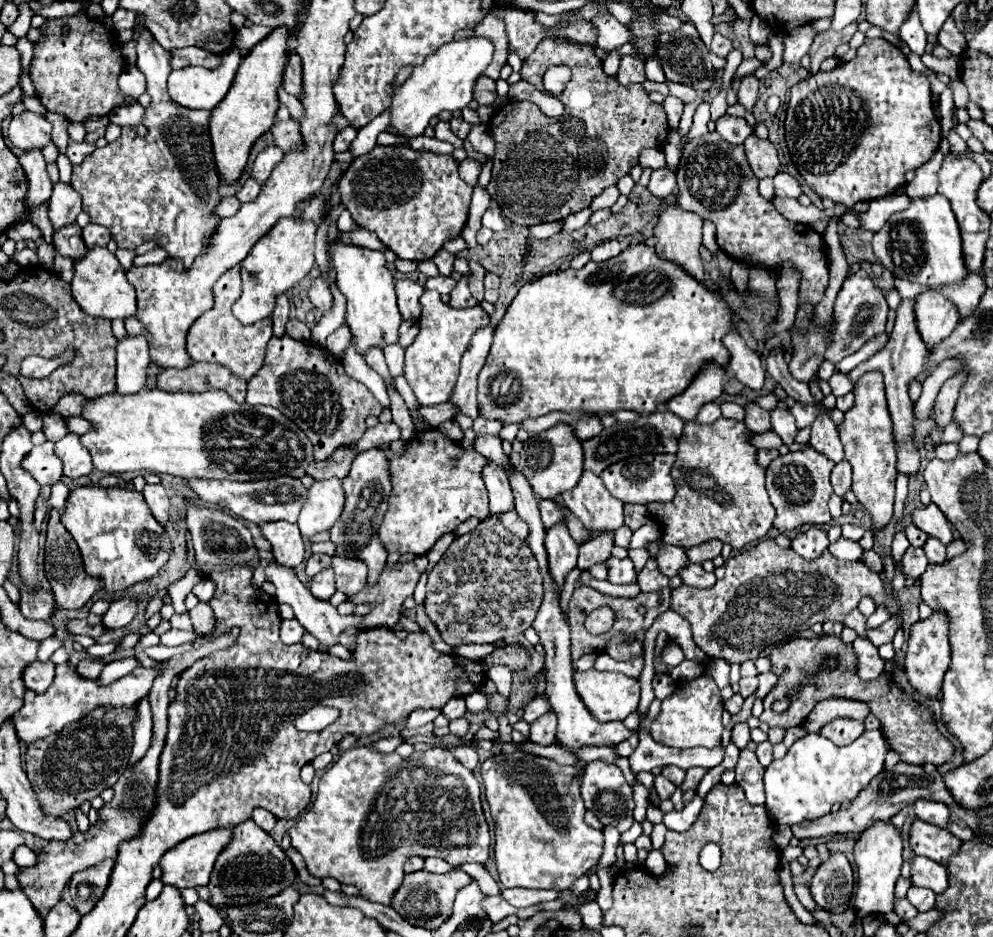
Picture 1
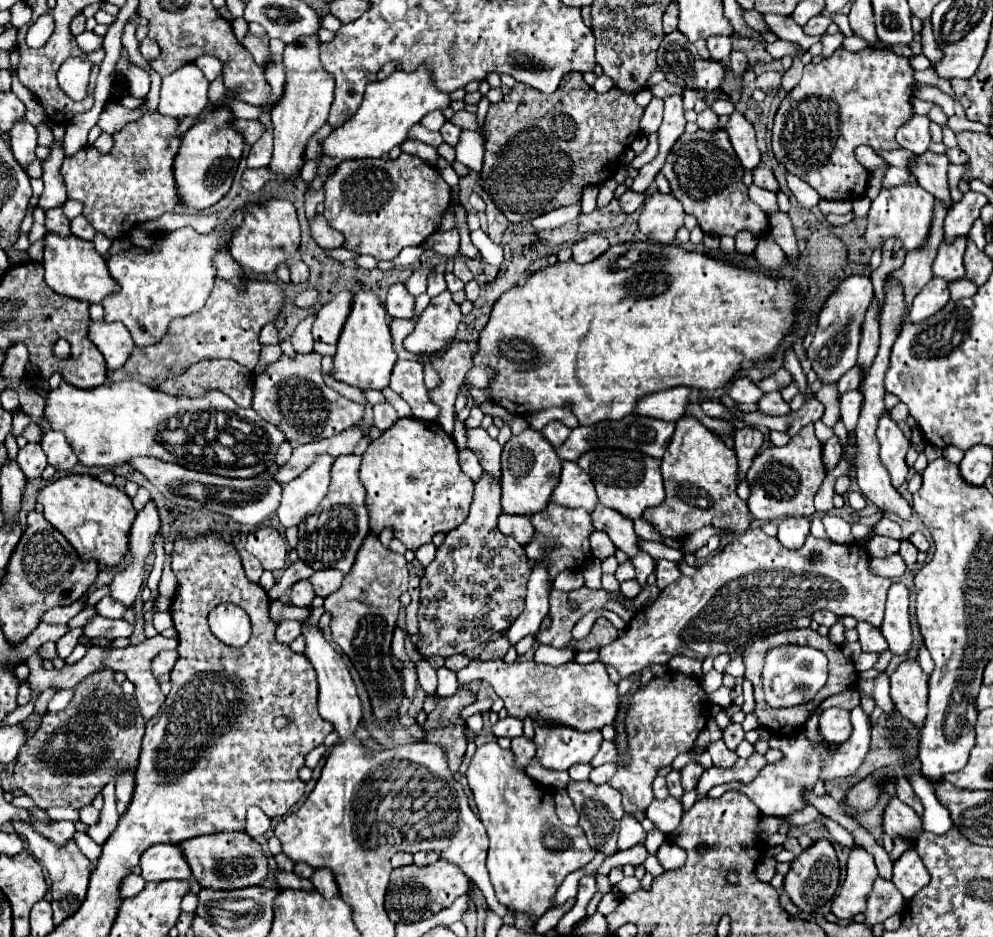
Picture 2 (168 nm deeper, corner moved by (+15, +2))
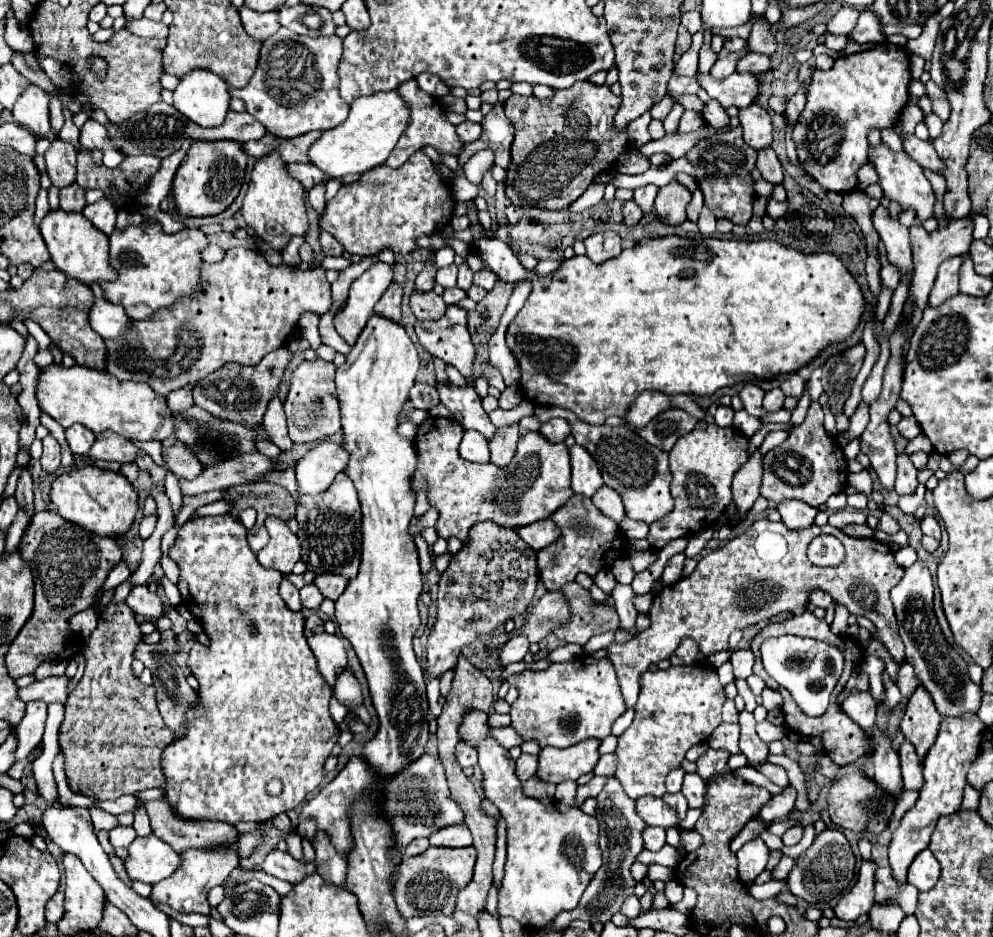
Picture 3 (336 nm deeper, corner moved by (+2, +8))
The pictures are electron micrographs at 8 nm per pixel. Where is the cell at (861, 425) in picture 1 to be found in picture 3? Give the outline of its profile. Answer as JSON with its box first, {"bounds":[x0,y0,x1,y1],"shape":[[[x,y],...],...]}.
{"bounds":[880,263,900,291],"shape":[[[886,263],[886,265],[882,267],[880,275],[882,275],[882,285],[894,291],[896,285],[898,285],[898,281],[900,281],[900,271],[898,271],[898,267],[892,265],[892,263]]]}

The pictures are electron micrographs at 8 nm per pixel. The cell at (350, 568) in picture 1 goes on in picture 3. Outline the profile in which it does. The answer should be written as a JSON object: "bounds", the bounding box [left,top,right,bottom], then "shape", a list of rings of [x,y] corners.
{"bounds":[314,575,348,601],"shape":[[[318,575],[314,579],[314,585],[320,589],[320,593],[332,601],[336,601],[344,593],[346,583],[348,581],[342,579],[342,575]]]}

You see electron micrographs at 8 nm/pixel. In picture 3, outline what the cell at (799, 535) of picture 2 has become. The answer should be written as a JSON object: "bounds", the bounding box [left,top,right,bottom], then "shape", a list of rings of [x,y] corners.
{"bounds":[776,499,818,529],"shape":[[[786,499],[780,501],[776,505],[778,513],[782,515],[782,521],[786,523],[786,527],[790,529],[802,529],[802,527],[810,527],[814,523],[814,517],[818,513],[818,509],[810,507],[808,503],[802,503],[798,499]]]}

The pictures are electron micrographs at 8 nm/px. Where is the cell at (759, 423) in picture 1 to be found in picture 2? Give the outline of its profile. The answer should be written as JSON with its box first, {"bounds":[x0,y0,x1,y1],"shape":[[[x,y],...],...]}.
{"bounds":[735,427,763,479],"shape":[[[743,427],[735,433],[735,453],[739,459],[739,479],[745,477],[753,457],[757,455],[757,449],[763,445],[763,433],[755,427]]]}

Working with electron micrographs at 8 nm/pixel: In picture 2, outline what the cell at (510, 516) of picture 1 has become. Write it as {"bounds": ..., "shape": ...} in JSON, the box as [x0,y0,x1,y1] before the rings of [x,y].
{"bounds":[499,515,533,545],"shape":[[[499,515],[499,531],[503,535],[511,535],[517,543],[525,545],[529,543],[529,537],[533,535],[533,525],[529,521],[529,517],[525,515]]]}

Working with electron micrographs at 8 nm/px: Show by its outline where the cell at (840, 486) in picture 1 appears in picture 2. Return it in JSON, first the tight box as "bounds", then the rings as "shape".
{"bounds":[823,435,843,471],"shape":[[[833,435],[825,445],[823,445],[823,465],[825,465],[825,471],[833,471],[841,459],[841,453],[843,453],[843,447],[841,447],[841,441],[837,439],[837,435]]]}

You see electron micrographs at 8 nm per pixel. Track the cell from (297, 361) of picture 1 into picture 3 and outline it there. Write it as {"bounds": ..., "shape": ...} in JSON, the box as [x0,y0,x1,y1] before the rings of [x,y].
{"bounds":[284,359,340,443],"shape":[[[322,359],[304,361],[292,375],[290,393],[284,403],[284,411],[288,417],[290,439],[294,443],[314,443],[332,437],[340,431],[340,411],[338,411],[338,397],[334,387],[334,365]]]}

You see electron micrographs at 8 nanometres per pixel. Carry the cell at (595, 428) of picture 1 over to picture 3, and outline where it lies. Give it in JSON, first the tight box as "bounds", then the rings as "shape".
{"bounds":[540,419,570,443],"shape":[[[550,419],[540,427],[540,435],[552,443],[562,443],[570,435],[570,425],[566,419]]]}

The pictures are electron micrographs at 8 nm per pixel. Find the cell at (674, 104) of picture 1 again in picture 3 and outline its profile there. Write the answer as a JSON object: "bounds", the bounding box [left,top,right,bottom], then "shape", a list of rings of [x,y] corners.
{"bounds":[650,95,672,119],"shape":[[[666,95],[662,101],[658,101],[652,109],[650,109],[650,115],[654,117],[654,119],[664,119],[668,113],[670,113],[670,109],[672,109],[672,99]]]}

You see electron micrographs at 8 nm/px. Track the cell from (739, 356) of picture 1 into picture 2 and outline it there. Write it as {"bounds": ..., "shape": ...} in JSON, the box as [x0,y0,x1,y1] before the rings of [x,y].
{"bounds":[729,377,763,403],"shape":[[[737,377],[729,389],[729,395],[737,403],[757,403],[763,391],[749,377]]]}

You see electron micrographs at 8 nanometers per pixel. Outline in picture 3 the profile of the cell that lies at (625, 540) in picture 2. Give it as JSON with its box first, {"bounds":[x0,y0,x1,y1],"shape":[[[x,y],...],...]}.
{"bounds":[592,485,626,521],"shape":[[[608,485],[600,487],[600,489],[592,495],[592,503],[594,503],[604,515],[612,517],[614,521],[620,521],[620,519],[626,517],[626,511],[624,511],[624,507],[622,507],[620,495],[618,495],[612,487],[608,487]]]}

